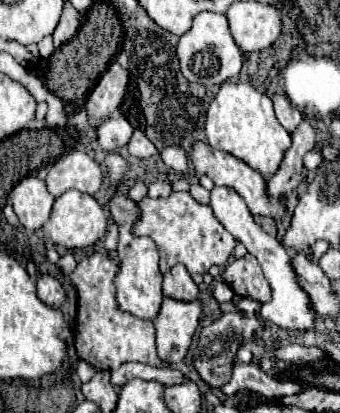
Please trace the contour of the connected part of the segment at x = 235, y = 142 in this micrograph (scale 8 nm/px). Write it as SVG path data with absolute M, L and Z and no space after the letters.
M224 82L220 86L206 114L206 138L212 148L244 160L264 178L276 174L284 152L290 148L290 134L276 120L272 100L250 82Z

